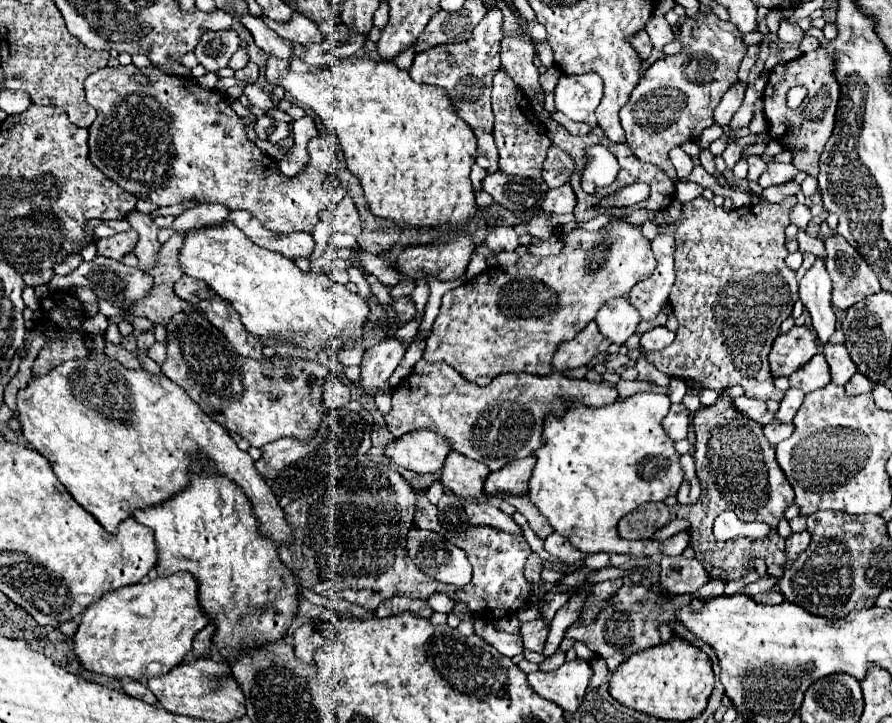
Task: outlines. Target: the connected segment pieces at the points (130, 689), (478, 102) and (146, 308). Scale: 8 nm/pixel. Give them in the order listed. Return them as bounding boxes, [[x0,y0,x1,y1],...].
[[122,680,158,706],[410,8,502,174],[132,233,200,326]]

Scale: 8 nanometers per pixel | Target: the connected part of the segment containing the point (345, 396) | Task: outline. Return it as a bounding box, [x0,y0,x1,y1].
[322,374,350,410]

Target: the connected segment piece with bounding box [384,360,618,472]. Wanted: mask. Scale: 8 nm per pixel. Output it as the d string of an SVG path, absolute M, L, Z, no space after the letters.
M418 360L414 366L414 374L410 374L394 390L392 410L390 410L390 414L384 416L384 420L394 438L398 438L406 432L412 432L412 430L434 430L436 434L452 440L452 450L464 454L466 458L486 464L494 472L512 460L530 456L534 450L538 450L544 444L542 428L544 428L544 420L548 416L560 418L570 406L578 406L578 404L600 408L600 406L616 402L616 398L618 398L618 390L610 382L592 384L588 380L576 380L576 378L562 376L556 370L552 370L546 376L536 376L536 374L528 374L528 372L520 372L520 374L508 372L508 374L500 374L488 386L480 388L476 384L470 384L466 378L462 378L456 370L452 370L446 364L428 364L424 360Z

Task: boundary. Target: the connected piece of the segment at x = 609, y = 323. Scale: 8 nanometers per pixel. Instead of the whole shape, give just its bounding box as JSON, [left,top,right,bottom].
[596,298,640,344]

